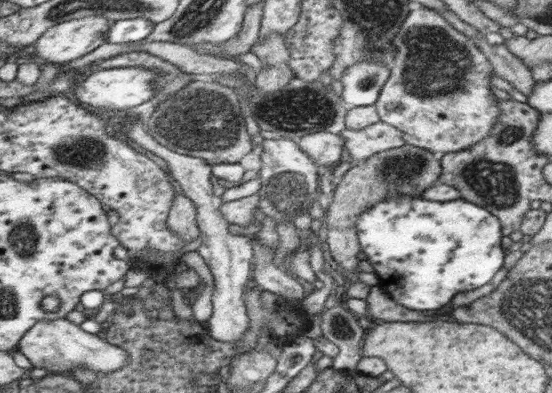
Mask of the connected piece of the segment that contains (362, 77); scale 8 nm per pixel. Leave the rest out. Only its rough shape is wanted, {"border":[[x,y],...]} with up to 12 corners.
{"border":[[369,60],[343,70],[350,108],[376,104],[391,66]]}

